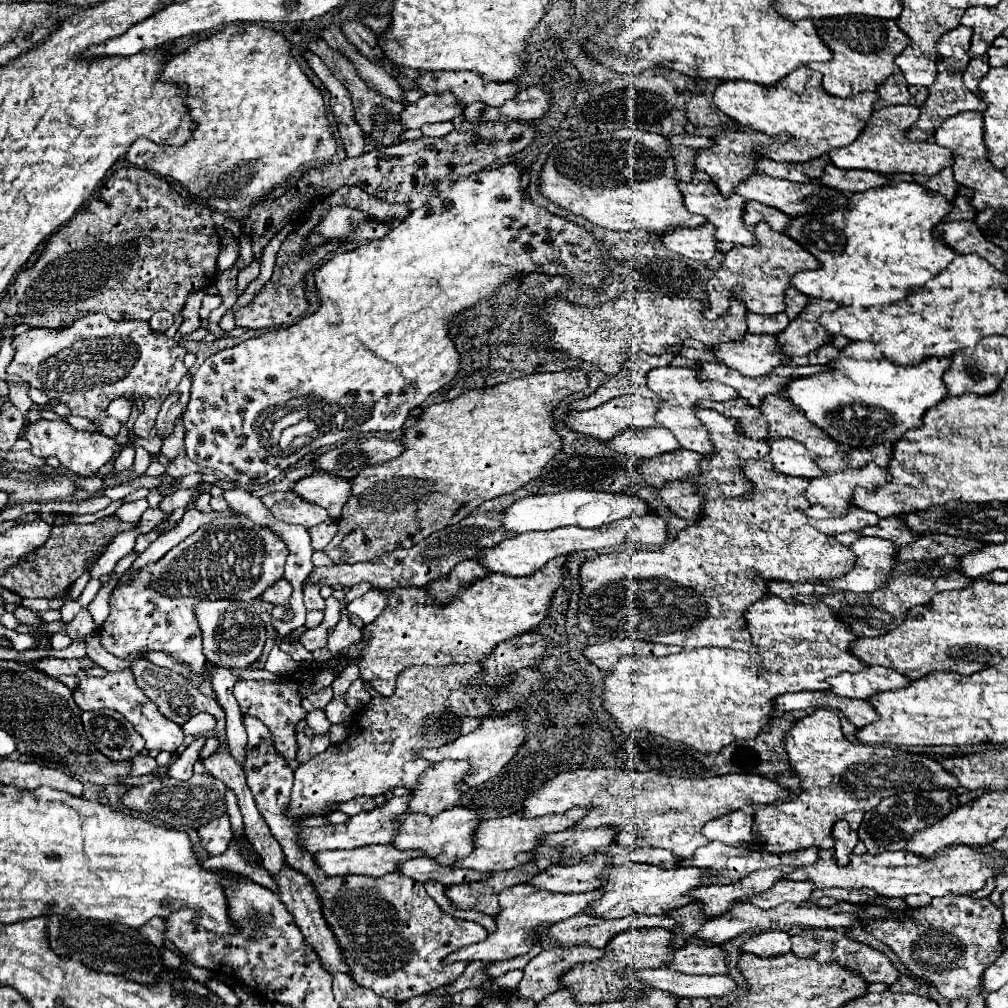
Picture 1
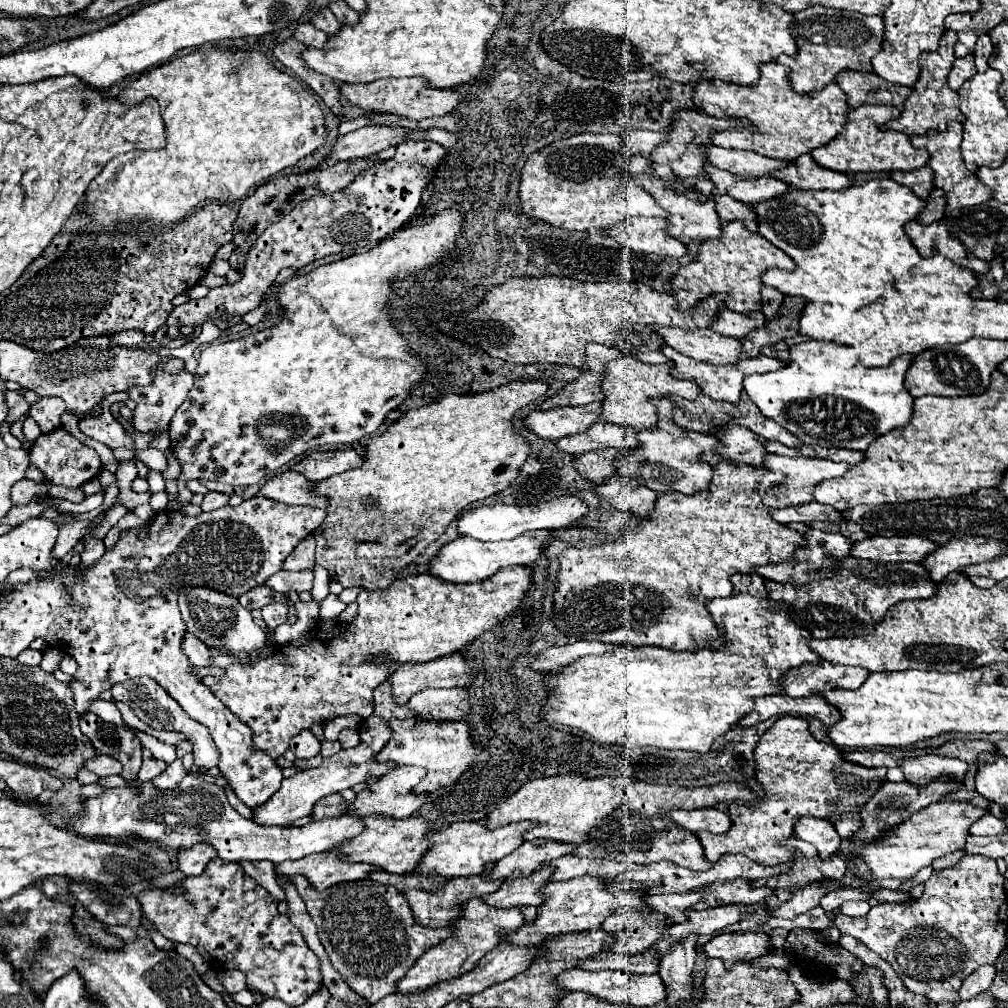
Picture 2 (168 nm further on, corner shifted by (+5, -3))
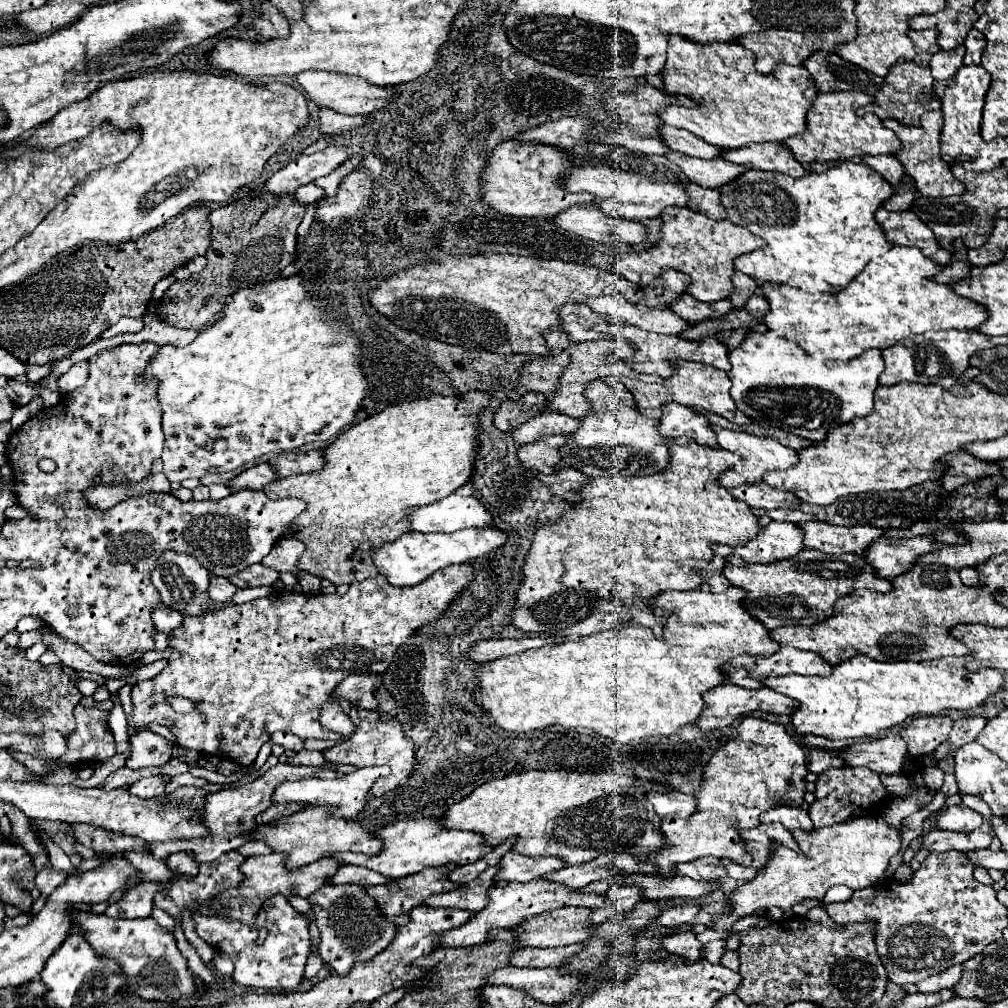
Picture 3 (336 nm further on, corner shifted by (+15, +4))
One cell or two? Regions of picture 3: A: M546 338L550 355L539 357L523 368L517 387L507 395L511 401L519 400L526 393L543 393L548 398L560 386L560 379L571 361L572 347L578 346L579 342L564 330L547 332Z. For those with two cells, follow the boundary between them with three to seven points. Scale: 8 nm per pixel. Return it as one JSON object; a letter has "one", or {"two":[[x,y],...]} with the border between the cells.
{"A":"one"}

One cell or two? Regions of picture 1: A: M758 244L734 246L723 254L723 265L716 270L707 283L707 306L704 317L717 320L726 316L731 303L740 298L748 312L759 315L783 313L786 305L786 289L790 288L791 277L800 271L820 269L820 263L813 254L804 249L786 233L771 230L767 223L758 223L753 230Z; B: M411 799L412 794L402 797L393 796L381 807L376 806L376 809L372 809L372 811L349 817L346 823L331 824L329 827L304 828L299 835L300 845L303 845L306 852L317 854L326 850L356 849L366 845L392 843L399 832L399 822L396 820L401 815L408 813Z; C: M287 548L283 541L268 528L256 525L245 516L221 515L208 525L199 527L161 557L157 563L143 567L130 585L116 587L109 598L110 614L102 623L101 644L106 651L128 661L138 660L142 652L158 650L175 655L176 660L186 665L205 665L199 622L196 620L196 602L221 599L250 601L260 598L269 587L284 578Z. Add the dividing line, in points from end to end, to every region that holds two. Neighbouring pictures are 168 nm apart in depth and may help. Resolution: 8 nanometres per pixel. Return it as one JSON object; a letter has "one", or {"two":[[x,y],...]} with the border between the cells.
{"A":"one","B":"one","C":"one"}

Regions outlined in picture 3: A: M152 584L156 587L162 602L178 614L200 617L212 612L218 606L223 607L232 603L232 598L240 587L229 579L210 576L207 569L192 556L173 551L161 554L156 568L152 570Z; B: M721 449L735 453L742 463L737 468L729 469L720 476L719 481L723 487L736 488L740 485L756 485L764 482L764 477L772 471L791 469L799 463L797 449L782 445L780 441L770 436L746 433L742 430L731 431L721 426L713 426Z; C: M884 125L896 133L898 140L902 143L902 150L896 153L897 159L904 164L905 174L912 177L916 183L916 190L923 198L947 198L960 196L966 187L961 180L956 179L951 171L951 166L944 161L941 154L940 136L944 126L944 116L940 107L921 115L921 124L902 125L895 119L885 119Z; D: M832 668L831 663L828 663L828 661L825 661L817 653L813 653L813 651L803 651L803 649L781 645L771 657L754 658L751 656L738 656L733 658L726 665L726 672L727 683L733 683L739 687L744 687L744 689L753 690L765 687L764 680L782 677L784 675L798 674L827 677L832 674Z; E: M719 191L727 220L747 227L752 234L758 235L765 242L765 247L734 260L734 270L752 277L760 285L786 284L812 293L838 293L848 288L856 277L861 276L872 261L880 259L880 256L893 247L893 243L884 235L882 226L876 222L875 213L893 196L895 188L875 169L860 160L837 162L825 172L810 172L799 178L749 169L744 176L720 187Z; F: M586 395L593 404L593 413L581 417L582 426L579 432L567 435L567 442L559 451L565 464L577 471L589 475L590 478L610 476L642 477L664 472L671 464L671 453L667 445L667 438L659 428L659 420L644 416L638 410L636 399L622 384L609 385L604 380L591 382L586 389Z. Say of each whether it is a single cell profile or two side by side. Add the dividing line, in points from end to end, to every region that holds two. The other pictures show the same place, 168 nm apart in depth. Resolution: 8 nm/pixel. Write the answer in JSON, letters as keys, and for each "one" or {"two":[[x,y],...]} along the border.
{"A":{"two":[[211,576],[207,593],[219,605]]},"B":"one","C":"one","D":"one","E":"one","F":"one"}

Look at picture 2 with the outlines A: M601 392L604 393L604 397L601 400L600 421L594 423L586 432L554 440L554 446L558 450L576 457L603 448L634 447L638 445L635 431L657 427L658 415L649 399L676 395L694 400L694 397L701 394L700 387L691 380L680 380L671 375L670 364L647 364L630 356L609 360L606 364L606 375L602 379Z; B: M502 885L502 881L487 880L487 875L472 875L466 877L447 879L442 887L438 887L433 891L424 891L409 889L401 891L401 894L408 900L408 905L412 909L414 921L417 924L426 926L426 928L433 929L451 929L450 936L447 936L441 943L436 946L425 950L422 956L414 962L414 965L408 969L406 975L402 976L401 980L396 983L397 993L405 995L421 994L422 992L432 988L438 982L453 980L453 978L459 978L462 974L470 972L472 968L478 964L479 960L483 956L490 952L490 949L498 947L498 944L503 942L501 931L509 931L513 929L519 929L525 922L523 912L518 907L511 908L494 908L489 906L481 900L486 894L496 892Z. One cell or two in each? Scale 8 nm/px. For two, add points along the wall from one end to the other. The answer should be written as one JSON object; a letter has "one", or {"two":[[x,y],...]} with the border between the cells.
{"A":{"two":[[600,421],[629,425],[635,430]]},"B":{"two":[[480,898],[467,899],[460,906],[460,915],[453,918],[447,928]]}}

